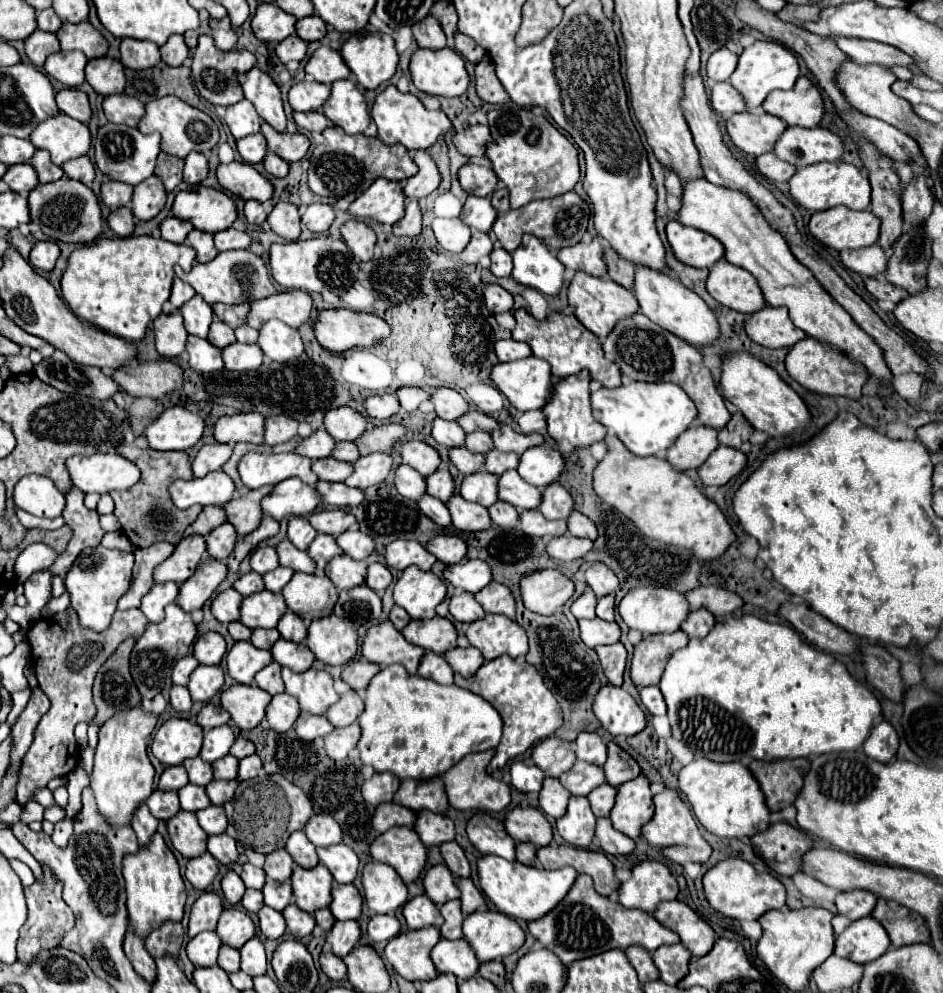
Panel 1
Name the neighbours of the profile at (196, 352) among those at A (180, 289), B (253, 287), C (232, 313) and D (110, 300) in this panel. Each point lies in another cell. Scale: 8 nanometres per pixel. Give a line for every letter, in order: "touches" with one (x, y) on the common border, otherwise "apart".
A: apart
B: apart
C: apart
D: apart

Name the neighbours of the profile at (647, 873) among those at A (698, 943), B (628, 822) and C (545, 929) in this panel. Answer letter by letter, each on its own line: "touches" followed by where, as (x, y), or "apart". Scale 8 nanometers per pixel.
A: touches (664, 901)
B: apart
C: touches (635, 908)

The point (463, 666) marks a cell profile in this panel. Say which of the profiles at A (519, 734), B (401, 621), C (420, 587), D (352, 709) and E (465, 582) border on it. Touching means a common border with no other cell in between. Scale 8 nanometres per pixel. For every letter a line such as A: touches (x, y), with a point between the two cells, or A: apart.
A: touches (462, 675)
B: apart
C: apart
D: apart
E: apart

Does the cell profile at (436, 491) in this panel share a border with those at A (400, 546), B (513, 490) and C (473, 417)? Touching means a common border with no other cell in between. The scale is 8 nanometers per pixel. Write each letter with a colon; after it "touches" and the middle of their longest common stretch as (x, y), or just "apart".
A: apart
B: apart
C: apart

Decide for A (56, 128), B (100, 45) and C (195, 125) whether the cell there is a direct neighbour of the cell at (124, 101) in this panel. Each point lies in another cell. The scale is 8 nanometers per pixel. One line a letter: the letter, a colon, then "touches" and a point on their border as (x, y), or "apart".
A: apart
B: apart
C: touches (144, 115)

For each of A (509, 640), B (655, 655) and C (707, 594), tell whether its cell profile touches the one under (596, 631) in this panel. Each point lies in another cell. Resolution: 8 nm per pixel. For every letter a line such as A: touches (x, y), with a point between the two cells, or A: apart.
A: apart
B: apart
C: apart

